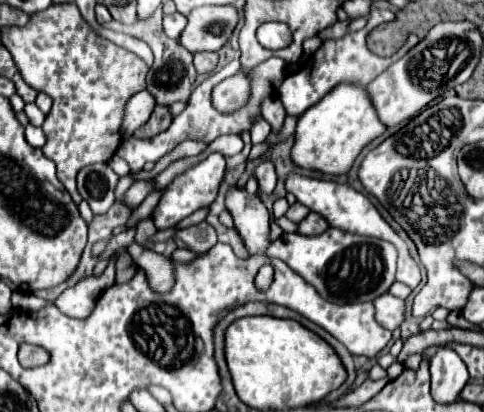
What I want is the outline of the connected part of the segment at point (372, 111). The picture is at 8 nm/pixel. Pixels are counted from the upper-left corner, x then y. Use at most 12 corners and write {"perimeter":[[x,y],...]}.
{"perimeter":[[366,86],[300,116],[292,160],[346,174],[386,126]]}

